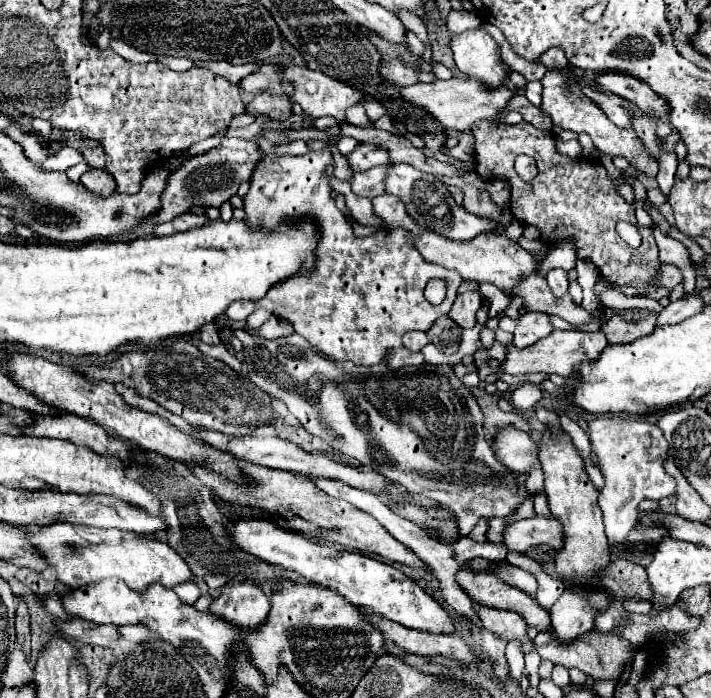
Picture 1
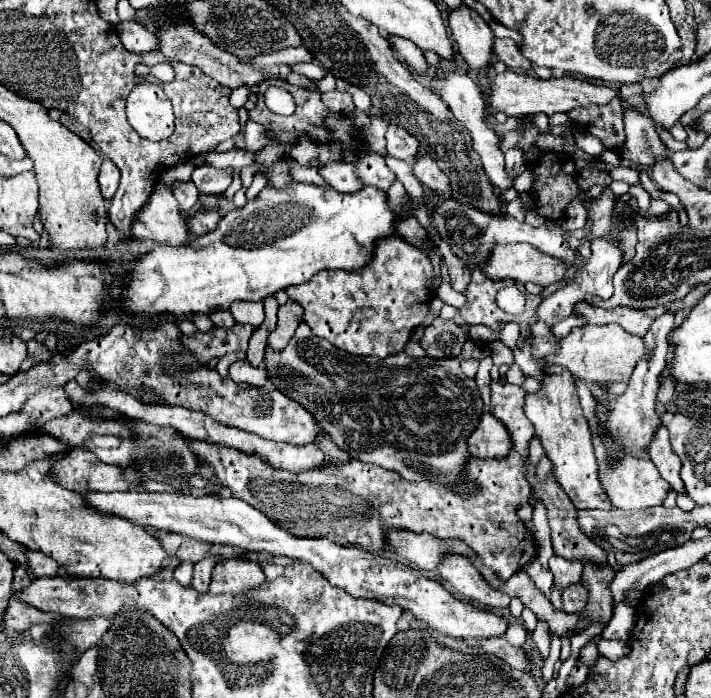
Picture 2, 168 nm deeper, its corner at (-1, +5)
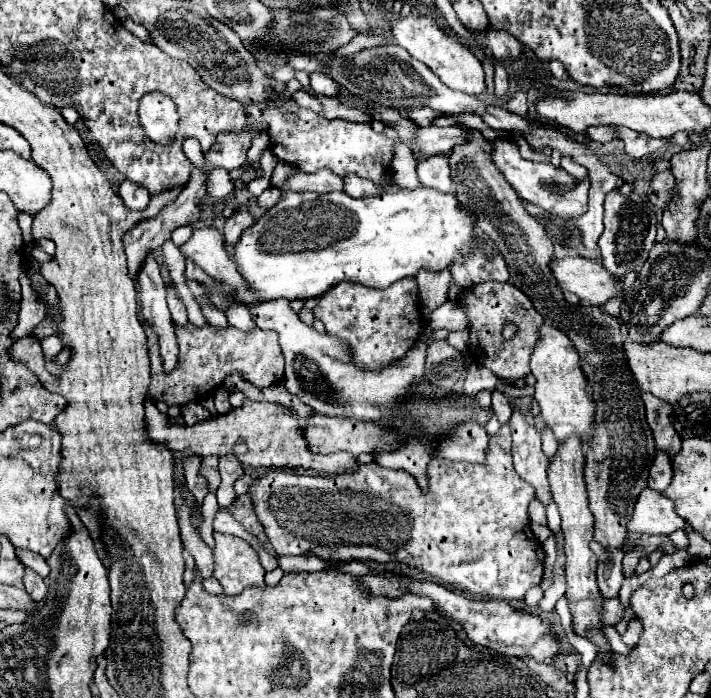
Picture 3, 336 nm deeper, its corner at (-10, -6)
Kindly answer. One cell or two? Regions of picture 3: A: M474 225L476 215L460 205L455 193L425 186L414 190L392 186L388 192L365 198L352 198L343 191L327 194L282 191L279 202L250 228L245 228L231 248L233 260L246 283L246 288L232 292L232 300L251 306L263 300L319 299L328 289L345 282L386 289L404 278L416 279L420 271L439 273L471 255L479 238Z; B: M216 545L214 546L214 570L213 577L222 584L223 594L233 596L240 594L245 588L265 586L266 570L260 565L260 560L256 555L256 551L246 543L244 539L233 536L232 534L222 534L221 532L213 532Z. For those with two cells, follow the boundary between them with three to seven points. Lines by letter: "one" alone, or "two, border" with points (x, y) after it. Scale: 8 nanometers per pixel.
A: one
B: one

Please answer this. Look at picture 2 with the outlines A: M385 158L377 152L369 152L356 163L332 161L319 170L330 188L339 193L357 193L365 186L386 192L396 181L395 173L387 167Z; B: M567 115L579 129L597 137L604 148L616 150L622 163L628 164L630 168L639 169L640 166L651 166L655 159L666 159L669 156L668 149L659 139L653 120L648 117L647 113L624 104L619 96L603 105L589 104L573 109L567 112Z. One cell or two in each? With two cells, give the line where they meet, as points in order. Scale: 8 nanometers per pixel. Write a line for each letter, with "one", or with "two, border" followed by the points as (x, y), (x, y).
A: two, border (356, 163), (355, 174), (365, 185)
B: two, border (625, 104), (621, 115), (625, 139), (617, 151)

